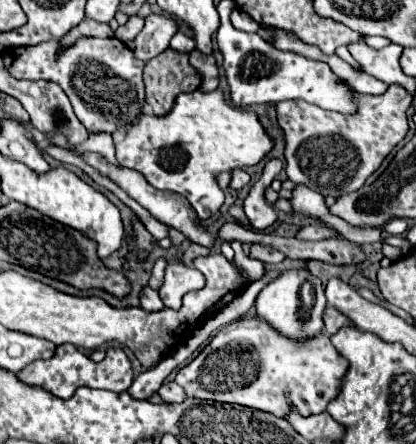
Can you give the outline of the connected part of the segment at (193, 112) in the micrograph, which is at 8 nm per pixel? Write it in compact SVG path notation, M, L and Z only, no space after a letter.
M216 89L210 93L204 91L180 93L174 101L174 107L164 117L140 113L138 119L128 125L124 139L114 143L114 147L116 147L116 161L120 165L142 171L142 175L160 191L174 191L184 195L190 201L192 209L198 213L198 217L208 219L214 213L218 213L218 209L224 203L224 193L216 181L218 173L256 165L272 149L272 141L264 133L256 113L230 107L224 101L222 91Z

